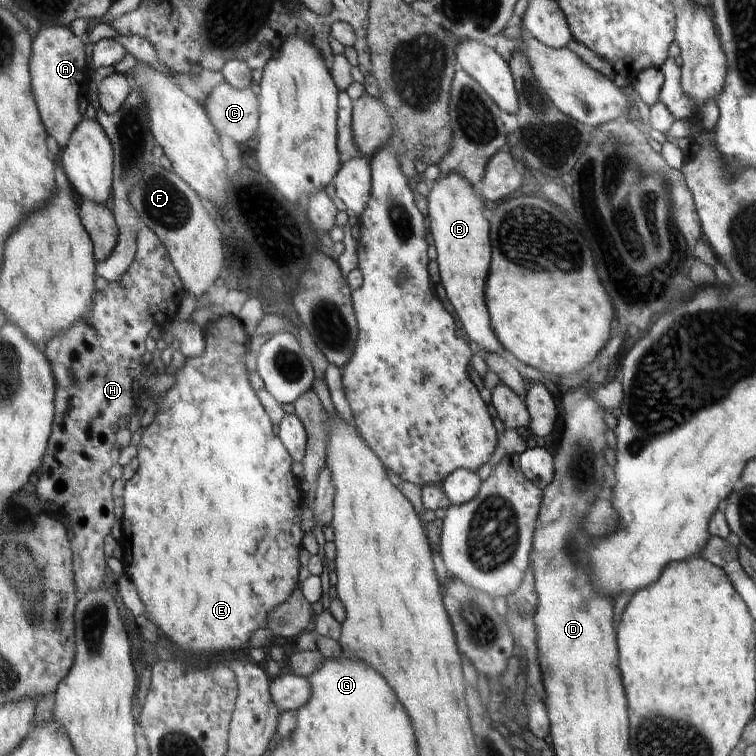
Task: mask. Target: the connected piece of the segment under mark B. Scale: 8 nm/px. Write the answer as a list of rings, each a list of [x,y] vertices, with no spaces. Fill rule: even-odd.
[[[460,174],[440,176],[430,186],[427,196],[428,218],[430,220],[430,234],[434,240],[434,248],[438,254],[438,263],[441,284],[445,288],[448,300],[460,318],[462,330],[466,336],[476,342],[481,350],[486,352],[502,353],[503,344],[500,344],[495,329],[490,324],[484,288],[491,265],[490,230],[488,222],[482,214],[482,198],[474,196],[472,184]]]

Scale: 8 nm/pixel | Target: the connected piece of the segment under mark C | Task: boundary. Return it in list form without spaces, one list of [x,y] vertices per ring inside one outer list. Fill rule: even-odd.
[[[222,81],[203,102],[212,124],[236,142],[246,142],[259,128],[258,100],[250,87],[237,89]]]

